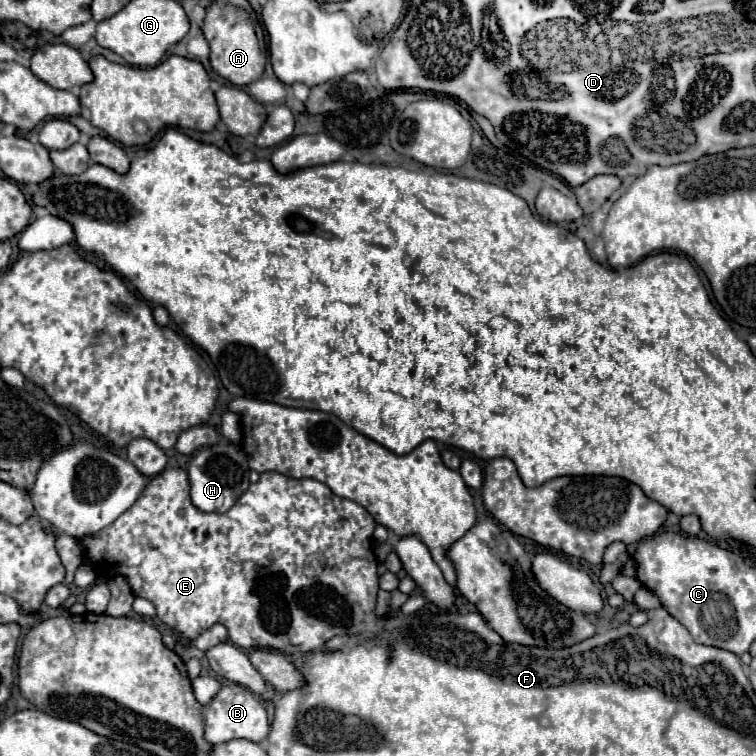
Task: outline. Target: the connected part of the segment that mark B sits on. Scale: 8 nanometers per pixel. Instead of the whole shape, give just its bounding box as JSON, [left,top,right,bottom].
[204,684,270,744]

